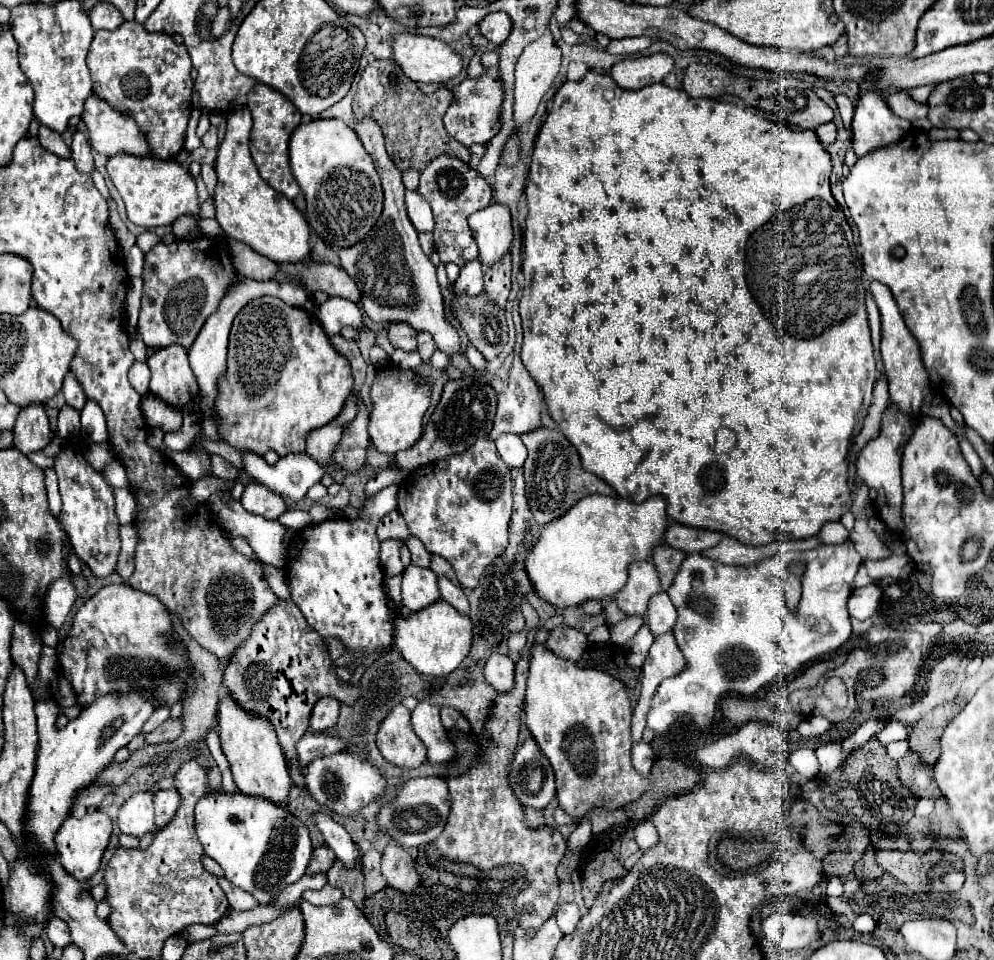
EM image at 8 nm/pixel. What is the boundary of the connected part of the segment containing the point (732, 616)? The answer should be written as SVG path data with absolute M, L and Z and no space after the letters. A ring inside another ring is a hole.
M852 542L824 544L814 550L806 550L806 552L782 552L782 554L764 558L758 564L750 564L750 566L726 566L722 562L704 558L700 554L686 556L672 586L668 588L668 596L674 602L676 612L678 612L672 634L676 638L680 652L688 660L688 668L676 676L664 680L658 686L654 700L652 700L652 710L648 714L648 728L652 728L654 732L660 732L660 734L670 734L678 728L680 720L688 718L696 728L704 730L712 724L712 718L716 712L716 702L718 702L720 694L732 690L742 696L750 696L768 682L793 675L806 662L832 654L852 634L846 602L848 602L848 596L852 594L850 584L860 568L860 564L862 564L862 558L856 552ZM792 560L806 564L804 598L798 604L796 614L788 612L786 602L784 602L784 590L782 590L782 580L786 580L788 562L792 562ZM692 594L706 596L714 602L712 618L706 618L706 616L698 614L694 608L690 608Z

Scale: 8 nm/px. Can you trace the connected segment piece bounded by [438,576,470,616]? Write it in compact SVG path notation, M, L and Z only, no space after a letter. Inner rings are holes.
M444 576L438 578L438 586L440 586L442 598L444 598L450 606L454 606L454 608L456 608L460 614L464 614L464 616L470 614L470 604L468 604L468 600L466 600L466 596L464 596L464 592L462 592L460 586L454 586L454 584L452 584L448 578L444 578Z

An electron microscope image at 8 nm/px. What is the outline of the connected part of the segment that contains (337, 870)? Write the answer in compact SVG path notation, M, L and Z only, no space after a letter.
M336 860L334 866L328 870L328 884L344 890L344 896L352 898L356 906L360 906L360 910L364 908L364 874L360 866L350 872L344 870L344 866L340 866L340 862Z

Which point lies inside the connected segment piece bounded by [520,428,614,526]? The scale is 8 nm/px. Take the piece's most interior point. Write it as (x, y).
(555, 481)

